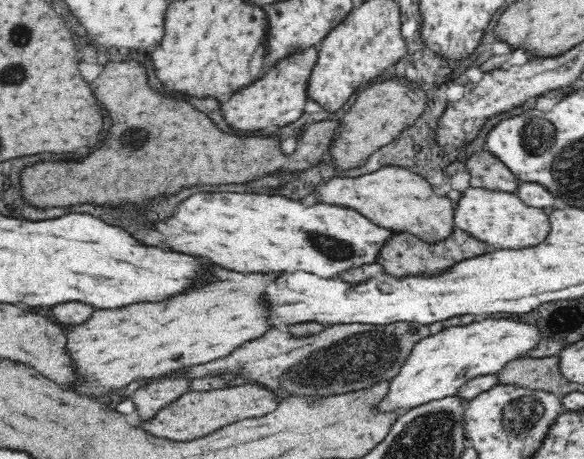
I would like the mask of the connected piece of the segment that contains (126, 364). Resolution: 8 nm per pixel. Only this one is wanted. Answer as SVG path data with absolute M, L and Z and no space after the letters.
M220 269L220 283L196 289L182 299L136 307L124 311L94 311L92 319L72 327L66 335L66 353L74 367L72 391L92 397L110 397L130 383L152 379L188 365L202 365L228 357L242 343L264 335L266 319L258 293L268 277L258 273L226 273Z

